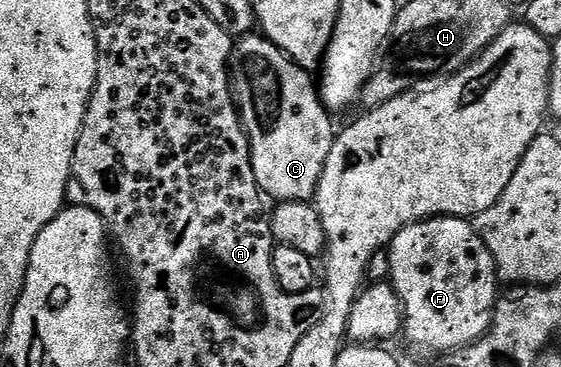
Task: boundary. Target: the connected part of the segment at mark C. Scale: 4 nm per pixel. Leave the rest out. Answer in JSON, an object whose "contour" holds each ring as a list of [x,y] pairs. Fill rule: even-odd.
{"contour":[[[245,35],[232,46],[230,62],[230,80],[232,92],[236,98],[236,108],[240,110],[240,119],[252,148],[252,166],[261,194],[273,197],[273,202],[286,201],[311,202],[320,186],[320,176],[330,147],[334,140],[334,128],[329,110],[320,100],[314,77],[309,70],[298,67],[263,35]]]}

